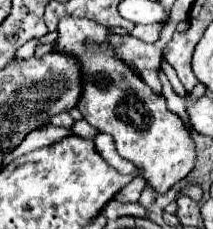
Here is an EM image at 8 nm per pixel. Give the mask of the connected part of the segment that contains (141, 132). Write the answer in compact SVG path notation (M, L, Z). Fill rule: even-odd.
M65 17L59 21L57 33L59 37L51 51L73 57L81 67L83 91L77 109L83 119L95 129L113 135L119 155L135 165L143 165L143 177L153 189L171 189L195 165L195 143L181 117L171 113L165 97L155 93L129 63L115 55L115 47L107 43L111 29L85 17Z

